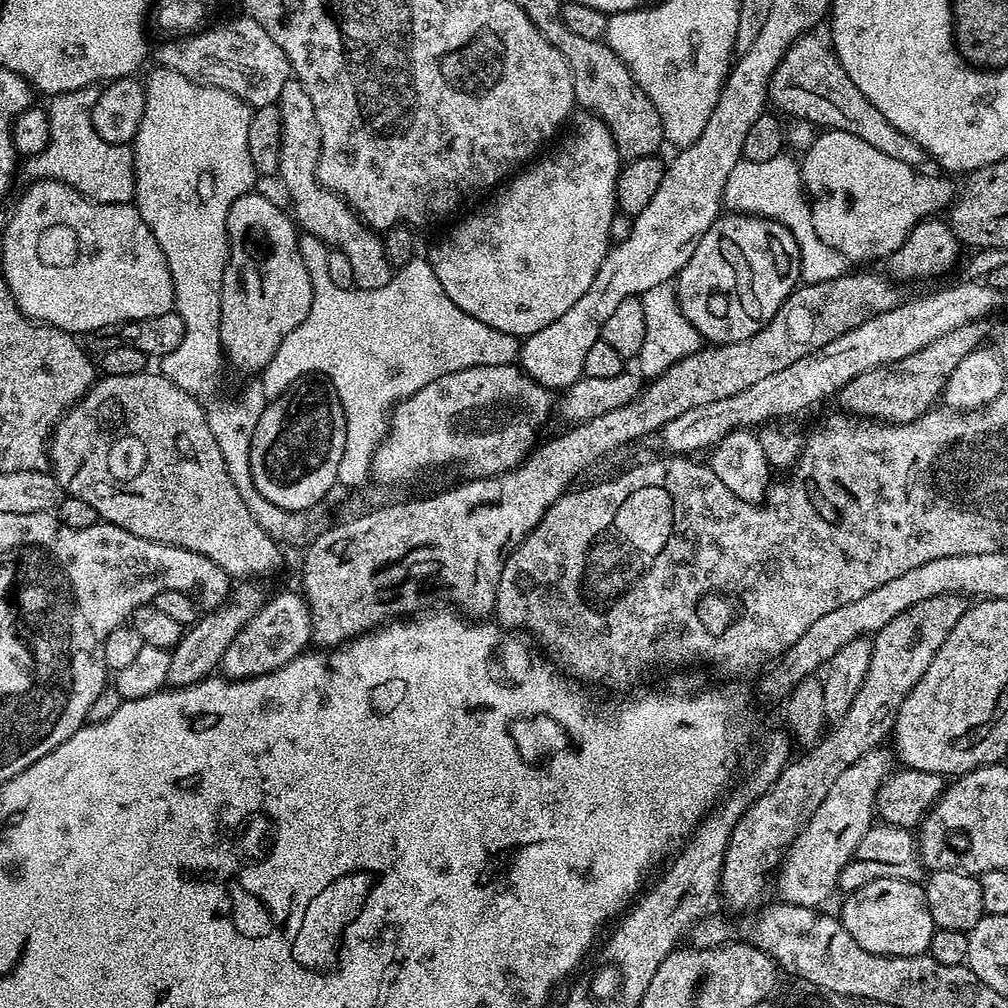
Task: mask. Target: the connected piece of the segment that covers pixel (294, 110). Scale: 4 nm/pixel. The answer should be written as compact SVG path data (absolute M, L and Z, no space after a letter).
M290 78L286 86L282 86L278 107L284 123L278 180L284 183L284 188L292 199L290 212L297 225L305 233L319 238L329 249L346 254L350 267L354 269L357 288L378 290L378 286L386 286L394 269L390 264L390 258L386 256L383 235L376 229L369 228L337 192L321 186L316 176L320 157L320 131L318 118L314 114L314 102L310 102L310 94L306 94L306 90L297 80Z

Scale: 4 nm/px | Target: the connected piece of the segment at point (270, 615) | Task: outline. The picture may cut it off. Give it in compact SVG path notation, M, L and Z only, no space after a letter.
M299 591L280 592L265 603L261 612L230 642L226 654L222 654L219 671L230 680L248 680L252 676L261 676L267 672L286 666L301 652L309 647L312 641L312 615L308 603Z

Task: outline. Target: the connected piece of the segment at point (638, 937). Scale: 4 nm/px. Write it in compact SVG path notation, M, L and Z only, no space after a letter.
M683 845L675 856L677 857L674 862L658 882L648 892L646 890L620 918L622 919L620 924L602 952L604 958L602 960L609 965L617 966L620 971L619 988L628 988L628 992L632 992L632 1000L636 1000L638 1003L645 996L646 989L650 986L650 981L654 978L658 966L671 952L676 950L681 943L680 938L683 935L685 937L693 924L709 911L708 906L719 893L720 870L724 864L725 852L720 852L717 861L708 862L708 858L704 858L704 856L688 856L688 849Z

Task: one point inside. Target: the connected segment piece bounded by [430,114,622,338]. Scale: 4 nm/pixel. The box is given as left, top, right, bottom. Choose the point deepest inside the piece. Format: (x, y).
(517, 264)

